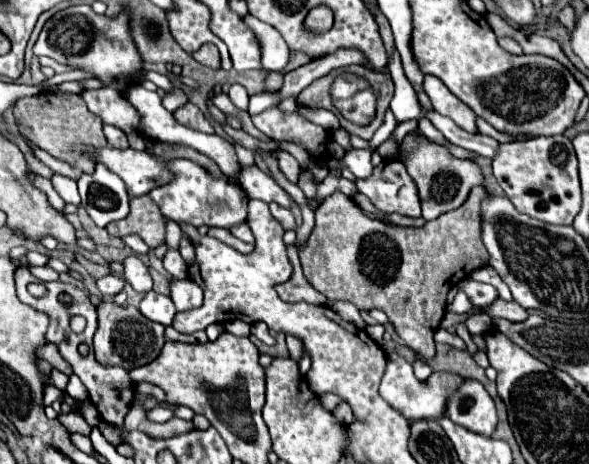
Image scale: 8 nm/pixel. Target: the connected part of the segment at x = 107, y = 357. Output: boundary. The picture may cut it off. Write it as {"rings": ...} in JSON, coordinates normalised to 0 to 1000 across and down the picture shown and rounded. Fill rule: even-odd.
{"rings":[[[175,644],[165,670],[168,670],[168,709],[161,718],[158,748],[161,748],[168,782],[229,795],[270,769],[280,744],[280,705],[273,696],[260,696],[246,688],[239,670],[226,657],[199,657],[185,644]]]}

